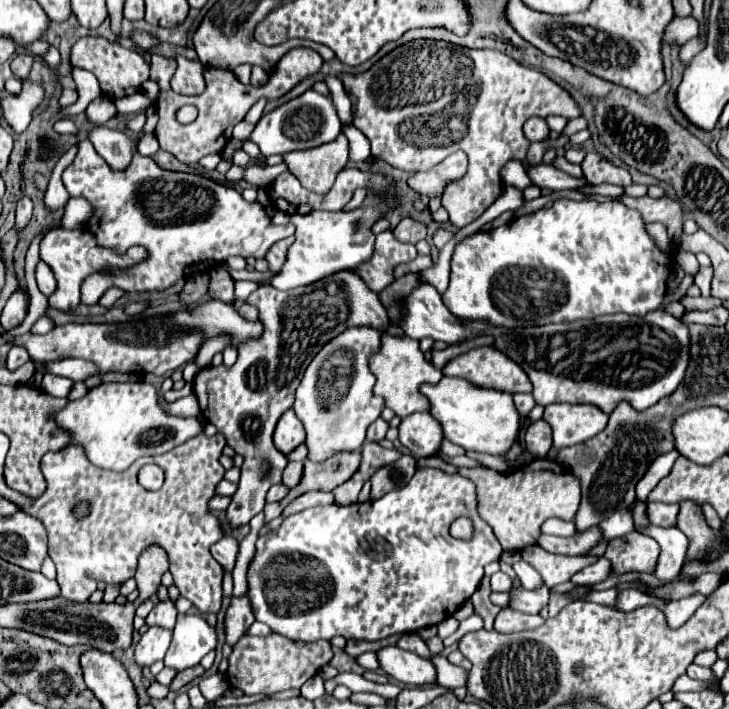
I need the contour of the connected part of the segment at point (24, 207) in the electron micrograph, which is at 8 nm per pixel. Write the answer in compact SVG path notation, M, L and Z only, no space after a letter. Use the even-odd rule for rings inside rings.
M21 197L17 201L17 229L23 229L29 219L31 219L31 213L33 213L33 203L29 197Z

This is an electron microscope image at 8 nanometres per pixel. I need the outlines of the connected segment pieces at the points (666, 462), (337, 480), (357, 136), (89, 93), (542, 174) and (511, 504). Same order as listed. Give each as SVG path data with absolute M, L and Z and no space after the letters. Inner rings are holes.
M669 451L669 453L659 455L659 457L649 465L649 469L645 471L643 479L639 479L637 489L635 489L637 501L645 501L645 499L647 499L649 491L671 471L671 467L673 467L673 463L675 463L677 457L679 457L677 451Z
M353 451L349 455L335 455L335 459L327 459L327 463L305 463L301 483L293 487L283 501L265 505L263 509L265 523L279 517L293 499L297 499L307 491L333 491L335 487L345 483L357 471L357 467L359 467L359 451Z
M353 125L343 127L345 137L349 139L349 159L354 162L362 162L371 156L370 142L363 133L359 133Z
M73 69L73 79L77 83L79 99L73 105L61 109L61 115L65 115L65 117L73 117L73 115L83 113L93 99L101 97L101 89L99 89L99 83L97 83L93 73L83 71L83 69Z
M545 163L531 167L531 169L529 169L529 177L531 177L531 181L533 181L537 187L541 187L541 189L551 189L551 191L583 189L583 187L589 185L585 177L581 177L581 179L571 177L571 175L555 169L553 165L545 165Z
M437 457L419 459L417 467L435 467L471 479L475 483L479 517L493 529L503 551L521 551L527 545L535 545L545 519L555 515L563 521L571 521L581 501L579 479L553 459L535 459L529 465L509 473L497 473L485 467L453 467Z

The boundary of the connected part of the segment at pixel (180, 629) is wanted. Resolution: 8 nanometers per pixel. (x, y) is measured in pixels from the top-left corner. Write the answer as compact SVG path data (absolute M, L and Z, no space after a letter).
M177 615L177 625L173 629L173 641L165 655L165 667L177 673L199 665L199 661L213 651L217 645L215 629L197 615Z

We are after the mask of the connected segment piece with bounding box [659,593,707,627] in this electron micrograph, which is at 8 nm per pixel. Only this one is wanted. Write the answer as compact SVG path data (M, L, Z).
M691 595L691 597L685 597L685 599L677 599L677 601L671 601L671 603L659 603L659 607L665 611L667 615L667 621L671 627L681 627L693 613L699 605L703 605L707 597L703 595Z

